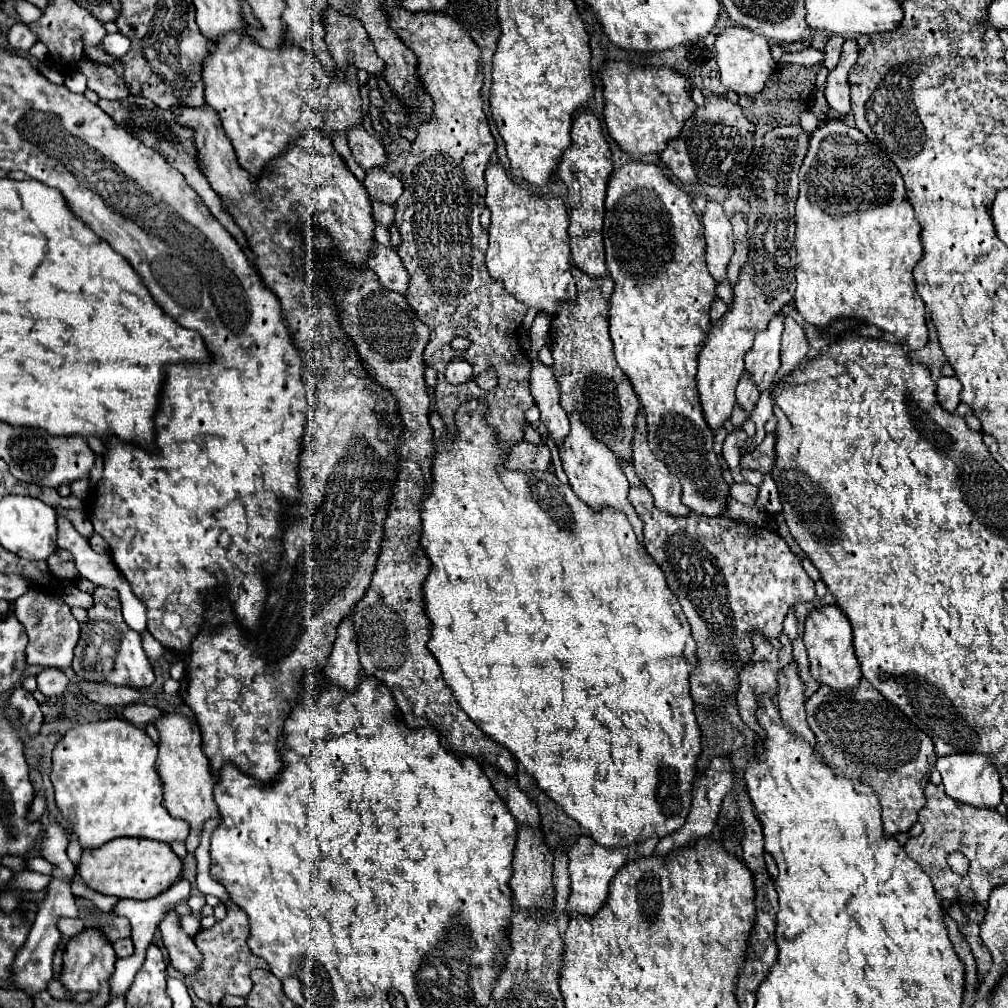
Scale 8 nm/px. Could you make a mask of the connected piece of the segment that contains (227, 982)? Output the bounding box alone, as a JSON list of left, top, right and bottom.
[189,901,269,1005]

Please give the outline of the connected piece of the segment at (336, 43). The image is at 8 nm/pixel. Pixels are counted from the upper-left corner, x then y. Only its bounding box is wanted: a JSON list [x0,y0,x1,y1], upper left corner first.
[323,7,385,75]

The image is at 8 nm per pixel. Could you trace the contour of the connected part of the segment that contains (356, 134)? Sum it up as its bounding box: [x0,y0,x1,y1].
[347,125,385,171]

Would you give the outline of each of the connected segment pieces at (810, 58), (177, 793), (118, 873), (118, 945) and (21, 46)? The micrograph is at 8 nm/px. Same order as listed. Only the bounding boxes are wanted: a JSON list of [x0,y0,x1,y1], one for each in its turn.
[[777,47,823,65],[153,713,219,853],[77,839,183,899],[113,937,135,957],[9,23,39,53]]

